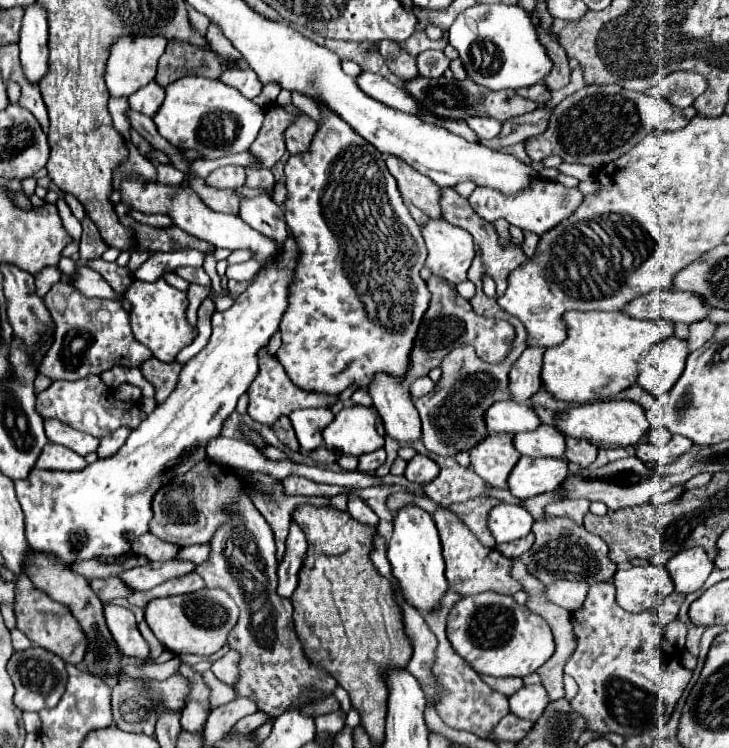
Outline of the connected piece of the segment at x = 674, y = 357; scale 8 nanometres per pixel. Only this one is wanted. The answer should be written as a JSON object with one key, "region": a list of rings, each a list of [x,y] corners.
{"region":[[[675,336],[655,344],[641,362],[637,384],[653,396],[669,392],[685,368],[687,354],[687,340]]]}

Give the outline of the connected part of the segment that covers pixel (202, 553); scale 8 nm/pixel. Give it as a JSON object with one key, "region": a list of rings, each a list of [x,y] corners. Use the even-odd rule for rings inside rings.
{"region":[[[203,544],[203,546],[187,546],[187,548],[183,548],[183,550],[177,554],[177,558],[181,558],[181,560],[191,560],[191,562],[195,562],[195,564],[201,564],[201,562],[209,560],[209,554],[211,554],[211,546],[209,546],[209,544]]]}

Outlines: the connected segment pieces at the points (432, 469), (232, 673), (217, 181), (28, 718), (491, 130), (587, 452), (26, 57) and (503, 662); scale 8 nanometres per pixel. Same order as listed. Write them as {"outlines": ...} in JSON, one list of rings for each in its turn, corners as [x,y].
{"outlines":[[[[415,454],[413,460],[407,462],[407,470],[405,470],[405,478],[411,482],[421,482],[421,484],[429,484],[433,482],[433,478],[437,478],[437,474],[441,472],[441,468],[437,466],[437,462],[433,462],[429,456],[423,454]]],[[[229,650],[225,656],[221,656],[219,660],[213,662],[211,670],[221,682],[235,684],[235,680],[237,680],[237,662],[239,662],[239,654],[235,650]]],[[[243,166],[217,168],[207,176],[207,182],[221,188],[241,188],[245,186],[245,168]]],[[[23,712],[23,722],[25,722],[27,732],[39,732],[41,728],[41,720],[35,712]]],[[[467,118],[467,124],[481,140],[495,138],[501,132],[501,124],[493,118]]],[[[567,438],[567,460],[579,464],[581,468],[587,468],[591,462],[595,462],[599,448],[577,438]]],[[[37,2],[25,8],[19,48],[21,48],[21,66],[23,66],[25,80],[37,86],[49,70],[47,14]]],[[[497,592],[461,598],[447,616],[447,638],[465,662],[485,676],[527,676],[545,664],[555,650],[549,624],[511,596]]]]}

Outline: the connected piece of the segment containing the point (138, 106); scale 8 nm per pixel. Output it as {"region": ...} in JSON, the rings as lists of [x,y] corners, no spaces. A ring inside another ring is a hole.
{"region":[[[149,82],[147,86],[129,96],[129,106],[145,116],[153,116],[163,102],[163,94],[165,92],[161,86],[157,86],[157,82]]]}

